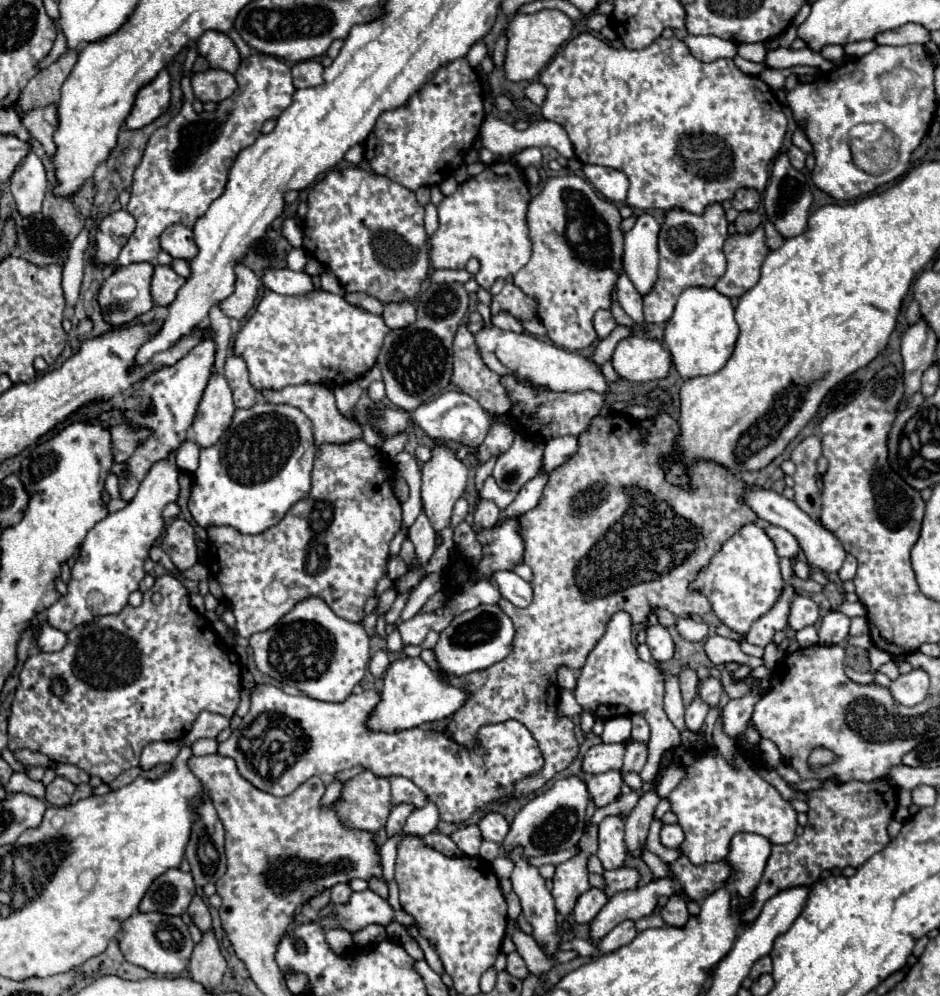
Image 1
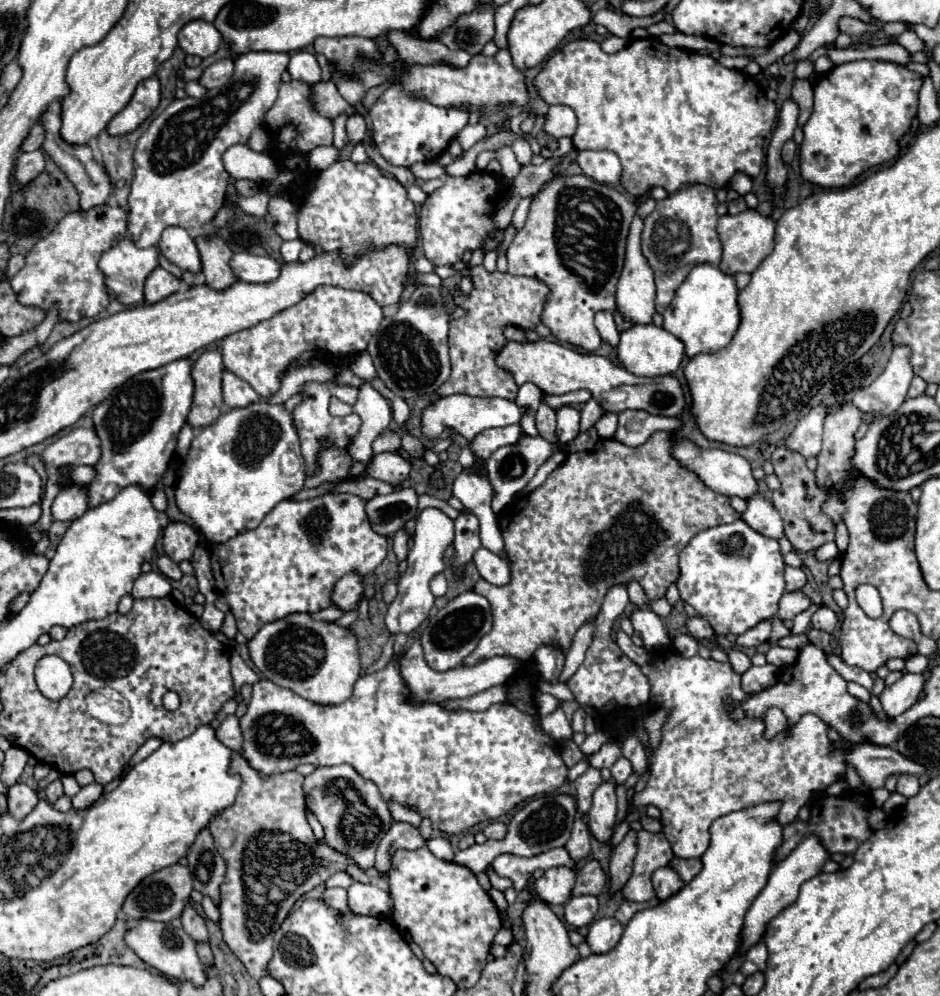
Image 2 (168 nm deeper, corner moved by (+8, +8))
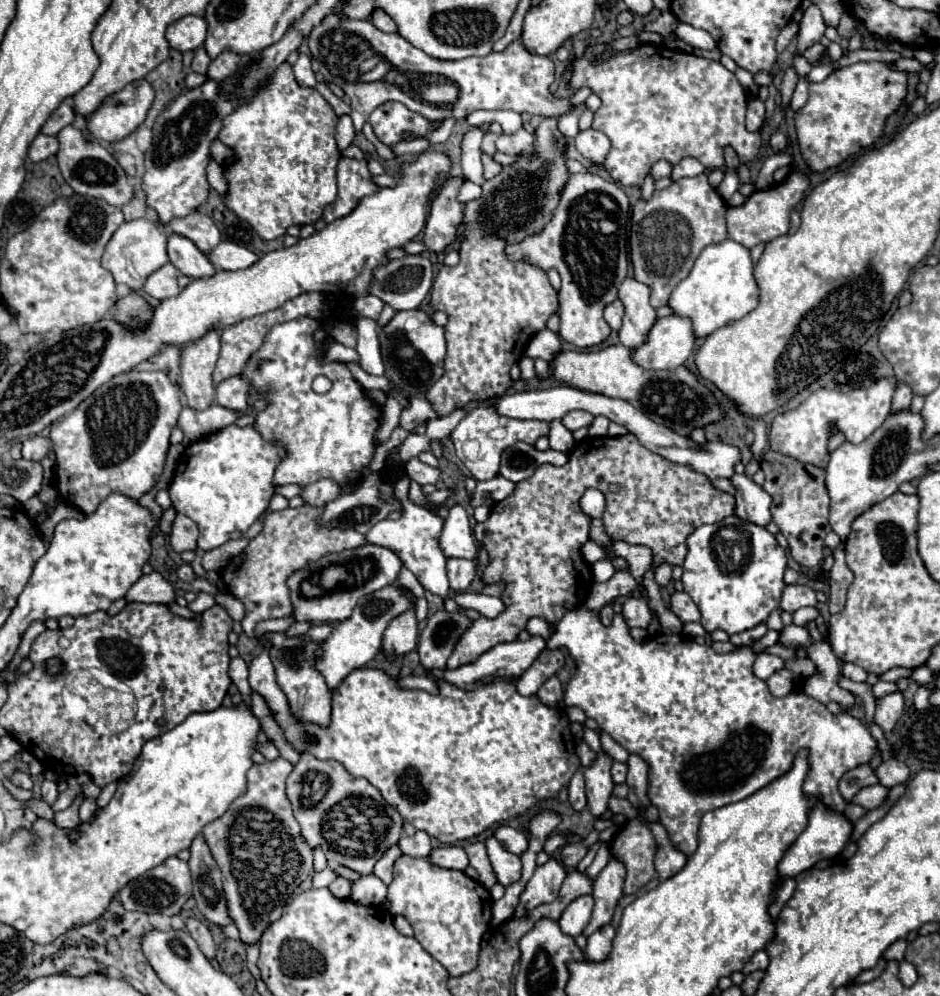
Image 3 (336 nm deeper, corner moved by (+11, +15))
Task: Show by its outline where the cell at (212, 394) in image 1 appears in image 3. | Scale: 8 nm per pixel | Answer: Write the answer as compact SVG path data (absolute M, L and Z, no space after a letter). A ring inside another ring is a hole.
M211 329L201 339L185 345L181 353L179 387L191 409L207 409L215 401L211 373L219 359L219 331Z

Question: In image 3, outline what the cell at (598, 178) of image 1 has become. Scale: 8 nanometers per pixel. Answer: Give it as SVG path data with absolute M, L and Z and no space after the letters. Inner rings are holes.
M585 129L585 131L579 131L579 135L575 137L575 147L583 157L601 165L605 161L605 155L609 153L611 143L605 137L605 133L595 129Z

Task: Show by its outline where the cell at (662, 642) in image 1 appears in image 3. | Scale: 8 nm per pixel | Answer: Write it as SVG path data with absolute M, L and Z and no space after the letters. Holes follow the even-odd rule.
M627 597L627 601L623 603L623 611L621 615L625 617L629 627L647 627L651 621L651 611L645 599L641 597Z

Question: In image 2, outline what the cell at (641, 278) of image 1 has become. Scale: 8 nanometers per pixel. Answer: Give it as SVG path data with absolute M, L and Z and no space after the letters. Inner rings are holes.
M634 216L626 240L626 258L624 258L624 268L618 280L618 290L616 290L616 304L618 310L624 318L628 318L634 324L650 324L654 316L654 296L656 296L656 286L654 286L654 272L648 268L648 260L644 260L642 248L640 248L640 232L642 232L642 218Z

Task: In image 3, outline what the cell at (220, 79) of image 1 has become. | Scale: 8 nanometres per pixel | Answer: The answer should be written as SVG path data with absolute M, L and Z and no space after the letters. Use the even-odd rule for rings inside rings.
M225 51L225 53L221 53L217 59L211 61L207 77L213 79L213 81L223 81L223 79L231 77L231 75L239 69L239 63L241 63L241 57L239 57L237 53Z

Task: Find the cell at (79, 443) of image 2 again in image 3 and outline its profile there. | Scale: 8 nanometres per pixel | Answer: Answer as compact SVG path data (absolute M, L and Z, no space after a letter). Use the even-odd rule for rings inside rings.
M29 437L23 441L23 459L33 459L33 461L41 461L43 457L47 457L51 449L51 441L47 437Z

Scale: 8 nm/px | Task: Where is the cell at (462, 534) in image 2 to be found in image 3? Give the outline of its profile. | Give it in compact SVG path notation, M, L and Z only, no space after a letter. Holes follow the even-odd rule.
M449 559L447 561L449 585L455 593L463 593L475 579L475 563L467 559Z

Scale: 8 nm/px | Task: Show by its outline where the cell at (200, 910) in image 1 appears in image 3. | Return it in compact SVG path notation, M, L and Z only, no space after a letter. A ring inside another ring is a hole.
M193 917L187 919L185 923L187 923L187 931L189 931L189 935L197 941L201 953L203 953L209 961L215 959L215 943L213 943L213 937L211 937L209 929L207 929L199 919L193 919Z

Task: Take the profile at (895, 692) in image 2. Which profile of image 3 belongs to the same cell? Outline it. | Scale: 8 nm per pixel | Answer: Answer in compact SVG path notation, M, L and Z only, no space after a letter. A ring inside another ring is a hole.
M897 691L897 693L891 693L883 699L877 701L877 711L875 711L875 723L887 733L887 731L893 731L893 727L897 725L901 713L903 713L903 707L905 707L905 701L903 701L903 695Z

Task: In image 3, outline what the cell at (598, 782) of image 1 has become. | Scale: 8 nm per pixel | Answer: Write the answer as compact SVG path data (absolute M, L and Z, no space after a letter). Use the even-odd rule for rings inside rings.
M577 771L573 777L571 777L571 783L569 783L569 803L575 811L583 811L587 807L587 801L585 801L585 781L583 781L583 773Z

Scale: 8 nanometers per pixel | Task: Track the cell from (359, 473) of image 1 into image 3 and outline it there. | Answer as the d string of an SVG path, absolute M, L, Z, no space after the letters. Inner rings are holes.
M301 505L297 509L283 509L277 513L267 515L263 531L249 543L249 547L233 557L233 561L221 571L221 577L227 583L227 591L241 599L245 605L245 619L241 621L243 631L249 637L255 637L253 629L257 621L263 619L277 619L287 617L291 607L289 601L289 589L287 589L287 577L307 567L307 563L321 559L327 553L339 553L343 549L355 549L365 543L365 537L357 531L341 531L341 529L321 529L317 525L317 517L321 515L321 509L313 509L307 505Z

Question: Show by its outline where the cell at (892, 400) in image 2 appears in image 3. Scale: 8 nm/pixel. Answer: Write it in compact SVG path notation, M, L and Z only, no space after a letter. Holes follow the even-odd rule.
M891 377L877 381L867 389L853 389L847 393L817 389L797 409L779 413L771 421L771 431L769 431L771 451L825 469L825 465L829 463L829 451L827 451L829 439L837 433L843 433L845 441L853 445L859 445L863 439L867 439L875 429L883 425L885 417L891 415L891 397L895 387L897 379Z

